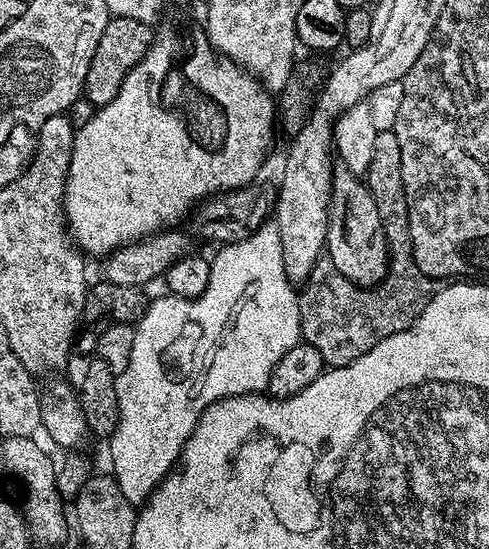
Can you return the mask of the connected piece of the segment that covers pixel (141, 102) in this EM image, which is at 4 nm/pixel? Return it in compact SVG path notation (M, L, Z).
M223 62L223 72L219 72L215 66L215 74L227 74L231 70L231 76L229 76L231 148L217 148L217 156L197 148L173 118L167 114L161 114L159 100L155 94L151 94L151 102L149 102L149 94L141 98L141 91L144 90L145 84L137 81L137 77L139 78L137 70L132 70L124 77L123 84L120 85L113 101L100 107L94 113L97 114L94 118L87 119L82 126L79 126L75 133L71 168L67 176L63 201L67 229L72 241L86 255L104 253L103 255L109 256L129 243L140 242L158 233L165 226L164 222L177 224L175 222L179 221L196 202L203 201L208 194L220 195L222 192L244 187L245 179L251 174L257 174L254 166L263 166L269 146L275 140L275 134L269 131L269 118L277 118L275 100L273 96L265 98L265 94L261 92L255 94L255 88L247 88L253 84L249 84L247 80L241 80L239 74L229 66L231 64Z

